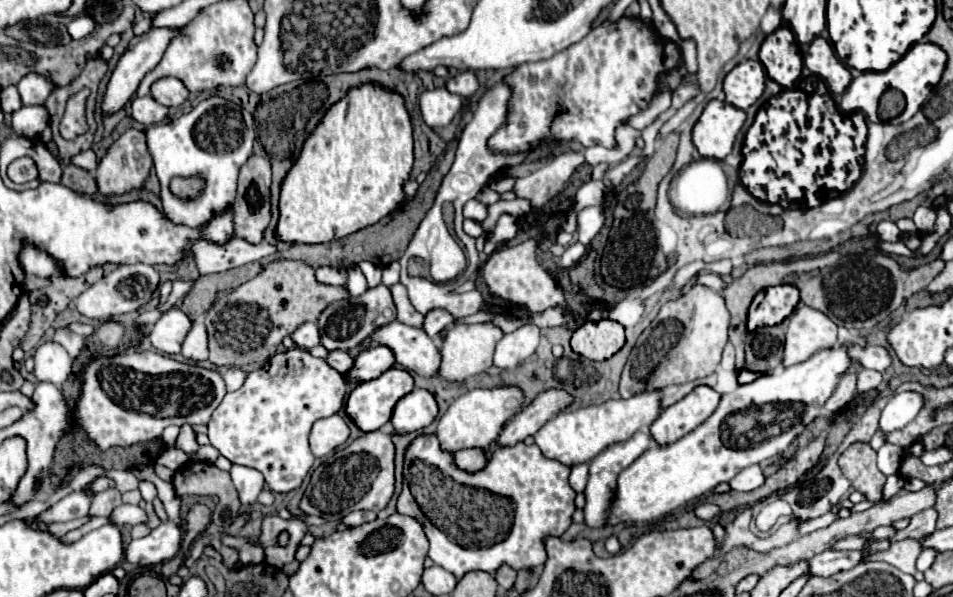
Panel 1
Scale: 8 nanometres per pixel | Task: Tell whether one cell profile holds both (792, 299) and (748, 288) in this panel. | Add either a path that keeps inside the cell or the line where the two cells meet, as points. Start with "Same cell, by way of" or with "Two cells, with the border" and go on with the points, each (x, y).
Two cells, with the border (749, 333), (747, 317), (754, 296), (757, 296), (758, 292), (766, 290), (766, 288), (779, 286), (783, 283)

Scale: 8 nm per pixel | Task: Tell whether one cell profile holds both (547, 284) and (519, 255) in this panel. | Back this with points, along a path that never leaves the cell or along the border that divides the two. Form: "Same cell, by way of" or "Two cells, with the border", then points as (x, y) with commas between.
Same cell, by way of (532, 271)

